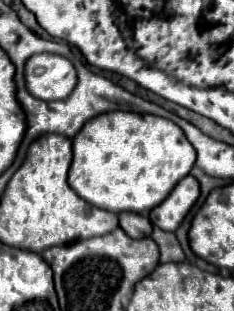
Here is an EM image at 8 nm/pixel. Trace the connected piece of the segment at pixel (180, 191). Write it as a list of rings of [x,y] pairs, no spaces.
[[[192,176],[182,178],[174,186],[170,196],[162,204],[158,204],[154,210],[150,210],[150,222],[166,232],[174,232],[184,220],[184,216],[188,214],[188,210],[198,200],[198,196],[200,196],[198,182]]]

